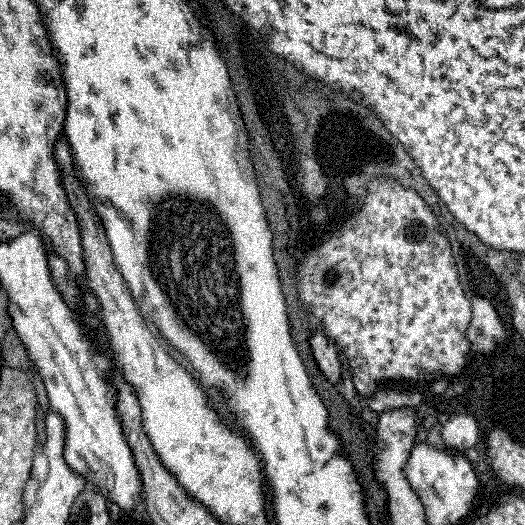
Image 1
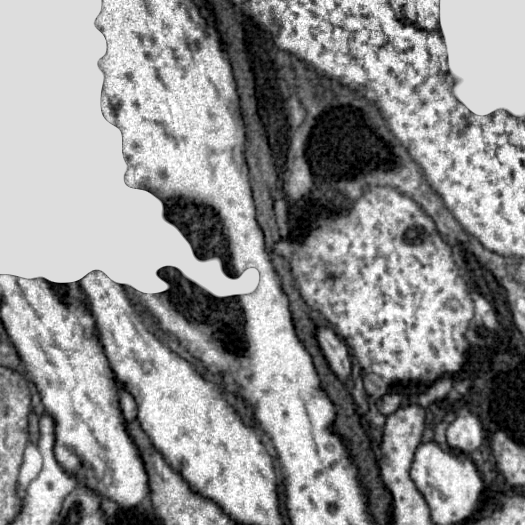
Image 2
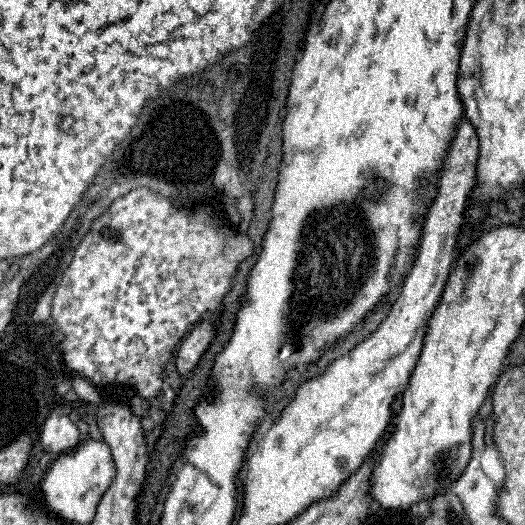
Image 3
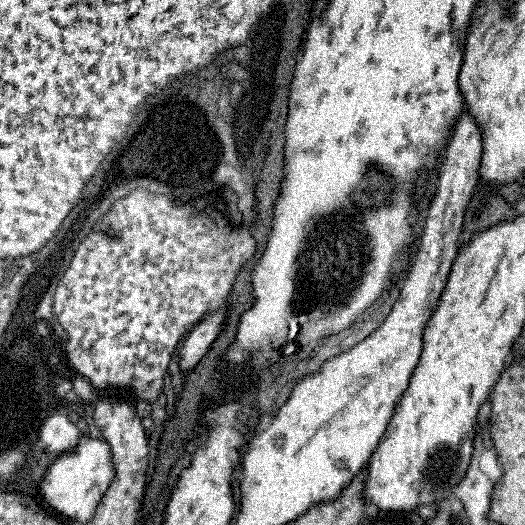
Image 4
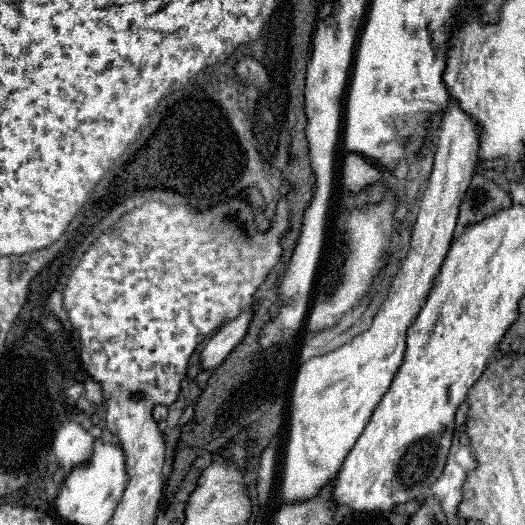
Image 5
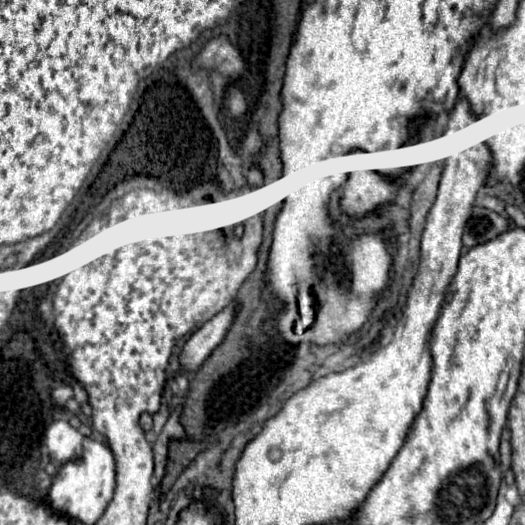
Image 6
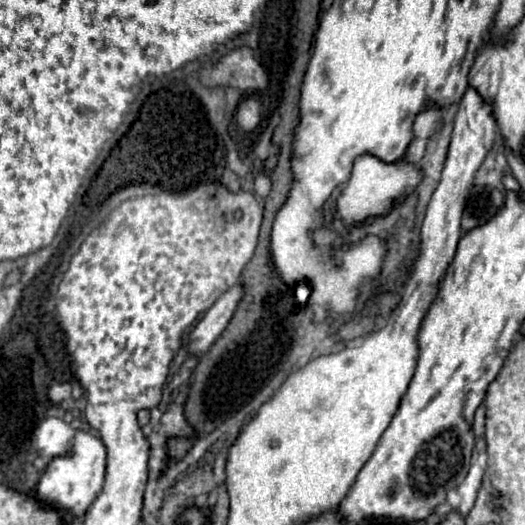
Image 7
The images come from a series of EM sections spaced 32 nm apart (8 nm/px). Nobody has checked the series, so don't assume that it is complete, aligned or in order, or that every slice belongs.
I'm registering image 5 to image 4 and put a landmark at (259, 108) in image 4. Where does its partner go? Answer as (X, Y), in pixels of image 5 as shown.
(277, 111)

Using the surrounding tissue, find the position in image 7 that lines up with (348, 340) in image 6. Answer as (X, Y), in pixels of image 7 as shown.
(341, 324)

